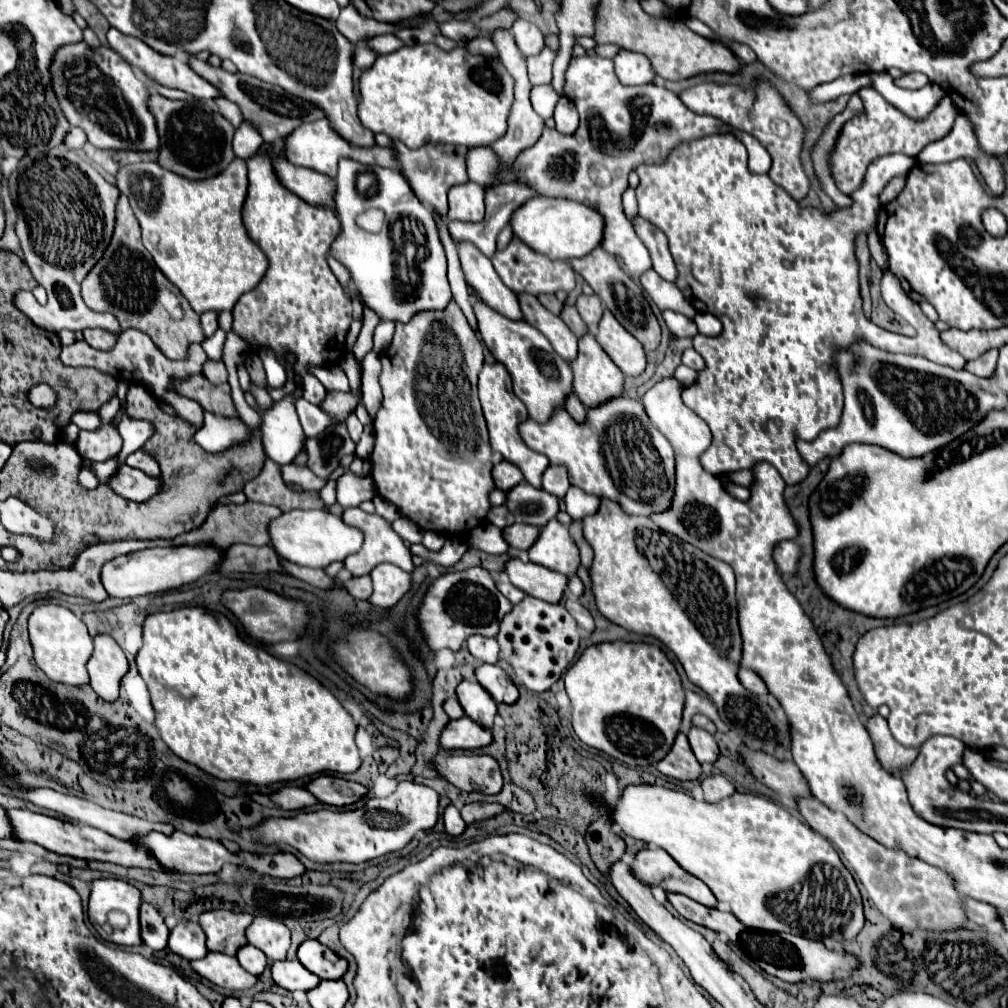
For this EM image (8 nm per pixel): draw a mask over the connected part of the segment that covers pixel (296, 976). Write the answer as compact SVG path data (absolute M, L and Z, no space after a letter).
M276 961L272 963L272 979L286 991L310 991L320 979L310 973L300 961Z

